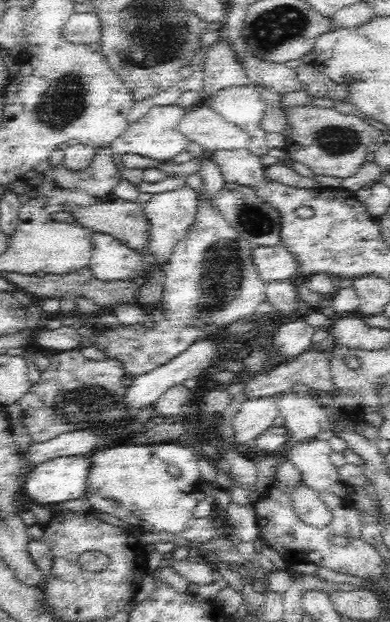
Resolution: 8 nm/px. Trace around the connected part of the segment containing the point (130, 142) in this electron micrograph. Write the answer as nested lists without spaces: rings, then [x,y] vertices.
[[[171,104],[171,106],[154,106],[143,118],[131,123],[121,136],[110,144],[113,154],[116,157],[123,154],[139,154],[139,156],[159,161],[167,161],[175,158],[177,154],[181,154],[181,152],[187,150],[190,142],[178,129],[179,121],[185,113],[186,109],[177,104]]]

